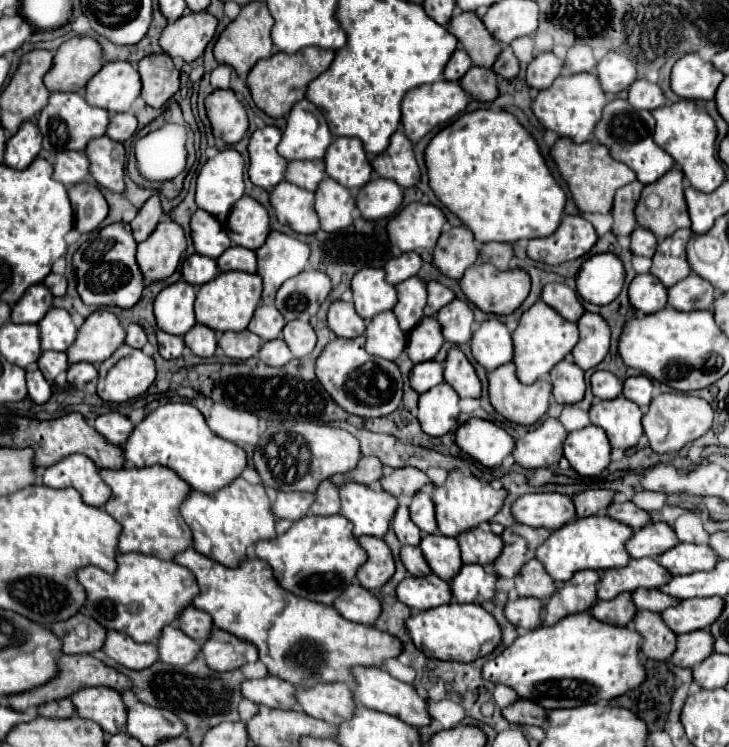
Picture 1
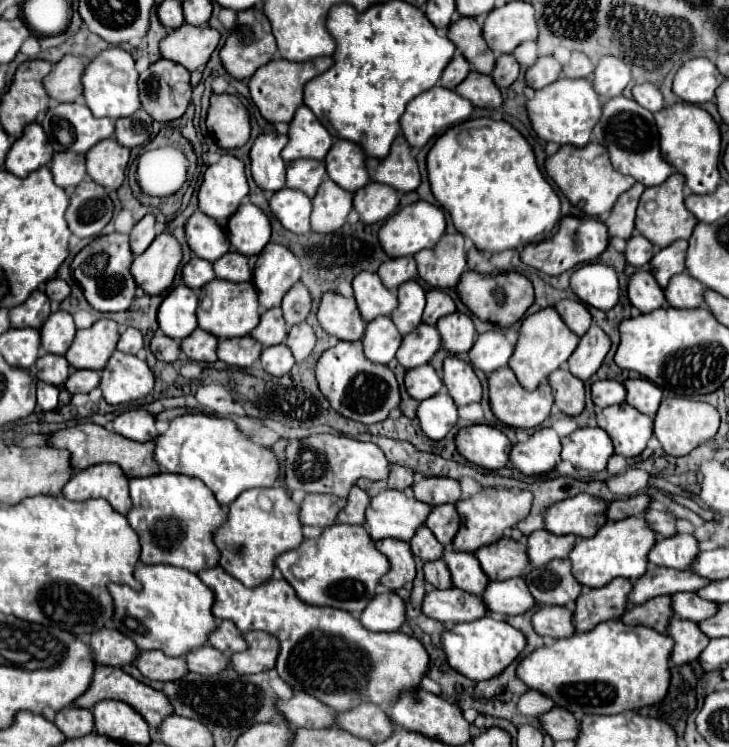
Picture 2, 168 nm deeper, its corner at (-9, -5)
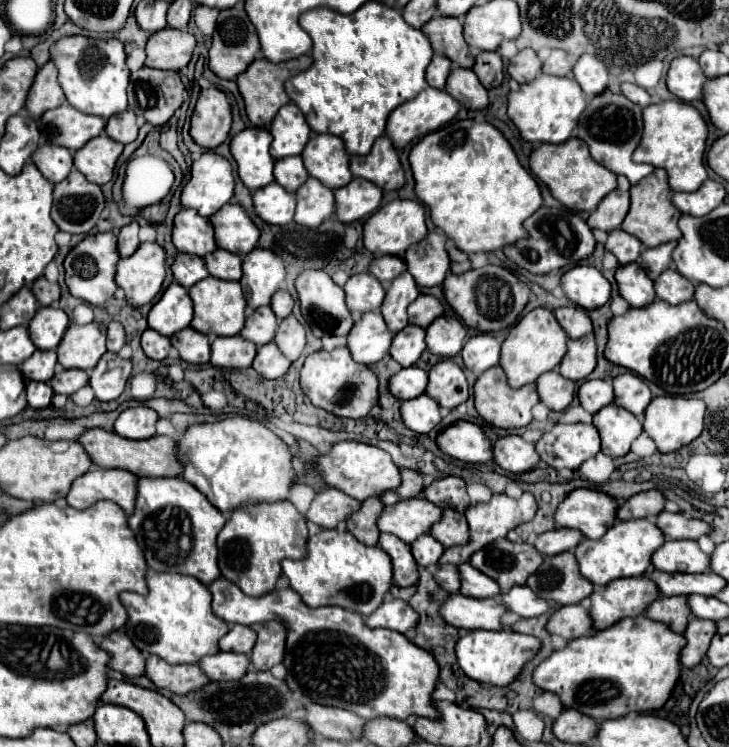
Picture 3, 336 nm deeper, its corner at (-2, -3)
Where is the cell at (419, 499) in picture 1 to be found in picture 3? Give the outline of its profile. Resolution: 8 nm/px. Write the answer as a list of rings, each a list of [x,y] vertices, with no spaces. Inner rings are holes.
[[[445,509],[443,519],[435,523],[431,529],[431,535],[443,543],[443,547],[453,547],[453,545],[465,545],[469,541],[469,527],[467,519],[463,513],[455,509]]]

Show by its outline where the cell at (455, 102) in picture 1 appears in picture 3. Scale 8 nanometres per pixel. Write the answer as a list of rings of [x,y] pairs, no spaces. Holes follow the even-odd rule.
[[[427,87],[415,99],[411,99],[409,103],[403,103],[403,105],[395,107],[395,111],[391,111],[391,115],[387,119],[385,135],[391,139],[395,149],[401,149],[405,145],[409,145],[413,139],[425,137],[427,133],[433,133],[439,127],[443,127],[445,123],[449,123],[457,115],[457,111],[459,111],[459,103],[451,95],[447,95],[441,89]]]

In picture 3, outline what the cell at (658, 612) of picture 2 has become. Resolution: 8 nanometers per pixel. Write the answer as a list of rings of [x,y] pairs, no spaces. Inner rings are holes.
[[[659,597],[647,609],[649,619],[665,623],[671,629],[675,629],[677,633],[683,633],[687,629],[691,615],[693,613],[687,605],[687,597]]]

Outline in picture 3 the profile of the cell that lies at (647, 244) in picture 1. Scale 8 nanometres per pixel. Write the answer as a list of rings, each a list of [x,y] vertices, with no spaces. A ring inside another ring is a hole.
[[[613,229],[609,233],[609,239],[605,243],[605,249],[611,251],[621,265],[627,265],[627,263],[633,263],[633,261],[639,261],[639,255],[641,255],[641,241],[629,233],[625,233],[623,229]]]

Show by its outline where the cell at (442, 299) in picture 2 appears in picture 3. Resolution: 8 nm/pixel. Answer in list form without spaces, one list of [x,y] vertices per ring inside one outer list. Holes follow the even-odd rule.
[[[419,295],[411,305],[409,305],[409,323],[427,327],[433,319],[443,315],[443,305],[431,297],[431,295]]]

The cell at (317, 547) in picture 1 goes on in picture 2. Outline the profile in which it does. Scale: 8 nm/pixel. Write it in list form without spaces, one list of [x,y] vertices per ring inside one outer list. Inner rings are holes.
[[[334,523],[316,539],[304,539],[300,547],[276,557],[276,567],[294,587],[296,595],[310,605],[328,605],[348,613],[360,613],[374,597],[378,579],[390,569],[390,563],[370,541],[364,525]]]

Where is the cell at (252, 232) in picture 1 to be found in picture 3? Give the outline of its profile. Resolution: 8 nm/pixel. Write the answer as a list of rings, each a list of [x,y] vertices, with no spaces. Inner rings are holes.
[[[227,203],[227,207],[221,207],[211,217],[211,223],[215,227],[217,245],[239,257],[245,257],[259,241],[259,229],[237,203]]]

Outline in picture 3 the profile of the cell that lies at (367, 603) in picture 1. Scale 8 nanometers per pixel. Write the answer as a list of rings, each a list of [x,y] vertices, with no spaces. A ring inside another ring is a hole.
[[[401,599],[385,601],[373,615],[367,617],[367,627],[383,627],[383,629],[393,629],[399,633],[411,633],[419,623],[419,613],[411,609],[409,603]]]

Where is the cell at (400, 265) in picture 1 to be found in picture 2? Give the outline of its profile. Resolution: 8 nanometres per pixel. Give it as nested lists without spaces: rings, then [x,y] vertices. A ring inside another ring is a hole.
[[[400,257],[400,259],[390,259],[386,263],[380,265],[378,269],[380,279],[384,281],[384,285],[392,291],[396,291],[402,283],[414,279],[418,275],[416,269],[416,259],[414,257]]]

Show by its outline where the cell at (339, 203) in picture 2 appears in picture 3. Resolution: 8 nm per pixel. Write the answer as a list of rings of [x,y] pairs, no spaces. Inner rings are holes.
[[[309,177],[303,187],[299,187],[295,223],[303,223],[305,227],[319,227],[335,209],[335,197],[329,187]]]

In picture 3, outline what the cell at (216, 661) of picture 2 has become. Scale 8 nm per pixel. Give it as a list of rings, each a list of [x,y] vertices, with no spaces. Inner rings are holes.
[[[221,651],[217,655],[201,659],[199,667],[207,675],[211,675],[213,681],[237,681],[249,671],[251,659],[249,655],[243,655],[243,653],[223,653]]]

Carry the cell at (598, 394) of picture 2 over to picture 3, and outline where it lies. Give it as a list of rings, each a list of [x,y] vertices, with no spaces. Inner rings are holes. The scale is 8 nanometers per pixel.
[[[605,379],[585,381],[577,391],[579,403],[587,413],[597,413],[601,407],[613,403],[613,385]]]

